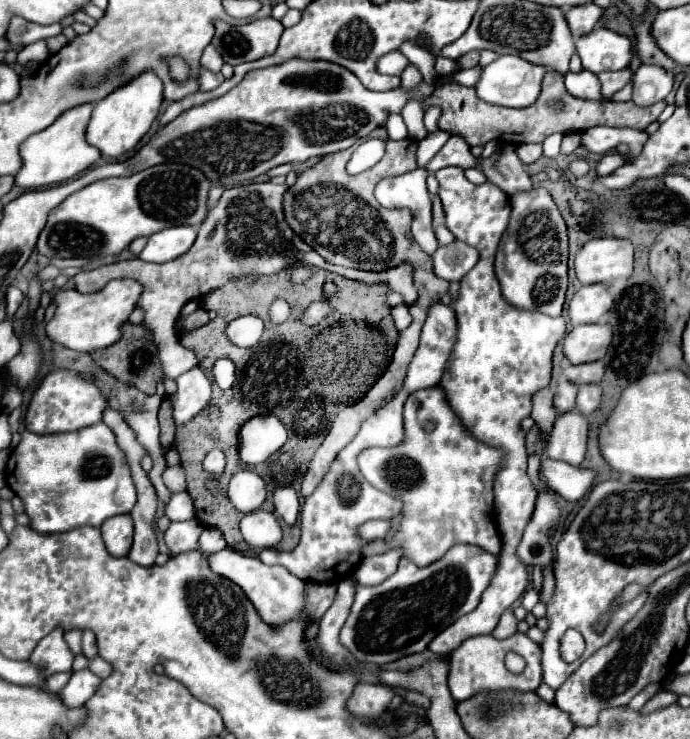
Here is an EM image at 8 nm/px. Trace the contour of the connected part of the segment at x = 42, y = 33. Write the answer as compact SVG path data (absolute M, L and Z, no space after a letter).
M15 16L9 24L9 30L5 34L7 42L9 44L21 44L21 46L27 46L31 42L37 42L41 38L51 38L55 34L61 34L63 32L63 26L59 24L51 24L51 26L41 26L41 24L31 24L27 22L25 18L19 18Z

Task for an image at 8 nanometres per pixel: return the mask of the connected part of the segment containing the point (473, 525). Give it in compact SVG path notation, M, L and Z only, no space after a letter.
M435 386L433 390L417 390L405 402L405 434L407 440L397 448L367 448L359 454L361 474L379 490L395 494L403 502L403 522L399 532L391 542L377 540L367 546L363 556L381 554L391 548L403 548L403 554L411 558L417 566L429 566L437 562L451 546L471 544L479 546L491 554L501 552L501 538L497 534L497 524L493 518L493 478L503 466L505 452L477 440L459 420L459 416L449 406L445 392Z

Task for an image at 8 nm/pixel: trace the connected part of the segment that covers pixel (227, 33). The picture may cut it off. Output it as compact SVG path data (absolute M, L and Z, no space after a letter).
M271 16L241 26L215 20L215 36L211 44L219 50L227 64L235 66L273 54L283 30L283 24Z

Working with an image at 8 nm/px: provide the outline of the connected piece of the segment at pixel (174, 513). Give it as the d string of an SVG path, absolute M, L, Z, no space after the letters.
M187 492L173 494L165 507L165 515L171 521L185 521L195 517L193 500Z

